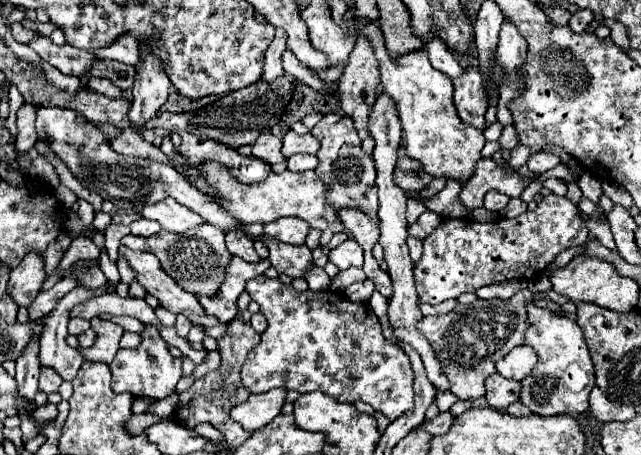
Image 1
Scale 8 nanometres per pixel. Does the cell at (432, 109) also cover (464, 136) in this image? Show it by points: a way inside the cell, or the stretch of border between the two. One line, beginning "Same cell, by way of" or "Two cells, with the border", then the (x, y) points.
Same cell, by way of (461, 136)

